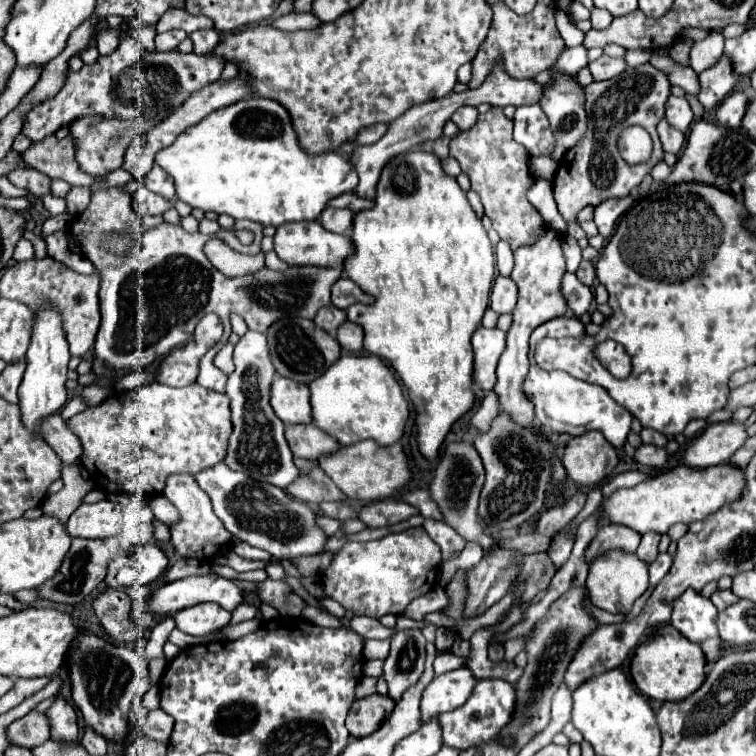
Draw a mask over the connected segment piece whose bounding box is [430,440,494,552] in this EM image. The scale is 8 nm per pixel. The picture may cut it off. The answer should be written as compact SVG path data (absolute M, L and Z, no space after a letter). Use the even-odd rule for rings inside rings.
M466 440L462 442L454 442L446 448L446 452L440 456L438 468L436 468L436 476L430 484L430 494L432 498L438 502L442 514L444 514L444 522L450 524L460 536L464 536L466 540L472 542L480 542L484 546L484 552L488 548L492 548L494 540L482 530L480 520L478 520L478 496L484 484L484 466L482 460L478 456L478 452L474 450L474 446L466 444Z

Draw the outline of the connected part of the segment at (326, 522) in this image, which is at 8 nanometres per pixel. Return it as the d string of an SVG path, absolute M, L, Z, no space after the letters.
M322 516L322 518L320 518L320 526L324 528L324 532L326 532L328 536L336 536L338 532L340 532L340 536L342 536L342 520L334 520L334 518Z

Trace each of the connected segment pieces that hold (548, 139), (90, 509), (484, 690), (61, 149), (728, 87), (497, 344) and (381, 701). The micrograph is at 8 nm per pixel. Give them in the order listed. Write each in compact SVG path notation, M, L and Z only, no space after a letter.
M538 104L516 108L514 140L522 144L532 156L548 156L554 148L554 138L546 114Z
M112 500L82 504L74 510L66 528L70 536L80 536L80 538L114 536L120 532L120 504Z
M480 680L470 696L470 700L452 712L444 712L438 716L442 726L444 746L466 750L470 746L480 746L482 742L494 740L502 726L510 722L514 710L514 686L506 680Z
M70 134L62 140L50 136L42 142L34 142L24 152L24 160L38 172L50 178L66 180L72 186L92 186L94 182L94 176L90 178L86 172L82 172L82 168L78 168L75 145Z
M722 54L714 66L706 68L700 74L700 84L702 90L698 94L698 100L704 104L706 110L714 110L732 92L736 84L736 72L732 60Z
M478 328L472 336L474 346L474 382L490 392L496 384L496 364L500 354L504 352L506 332L498 328Z
M372 694L356 700L346 718L346 728L350 736L362 738L368 736L370 732L376 732L376 728L386 720L386 716L390 716L392 708L394 702L390 696Z

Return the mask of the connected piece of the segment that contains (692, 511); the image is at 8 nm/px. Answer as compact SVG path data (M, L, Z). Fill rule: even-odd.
M726 462L726 464L718 464L718 466L710 466L710 468L686 468L686 466L676 466L668 472L662 472L650 480L644 480L632 488L620 488L616 490L610 500L604 502L604 514L610 516L610 522L614 524L624 524L640 534L646 532L658 532L658 534L666 534L668 528L672 524L692 524L698 520L704 520L706 516L714 514L718 508L722 508L726 502L730 500L738 500L738 496L742 496L742 488L746 486L746 478L744 478L744 470Z

